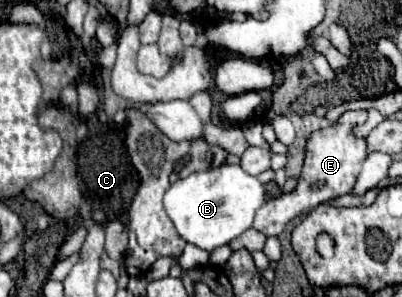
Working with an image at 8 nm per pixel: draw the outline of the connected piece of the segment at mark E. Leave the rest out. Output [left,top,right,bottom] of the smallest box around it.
[253,111,367,237]

